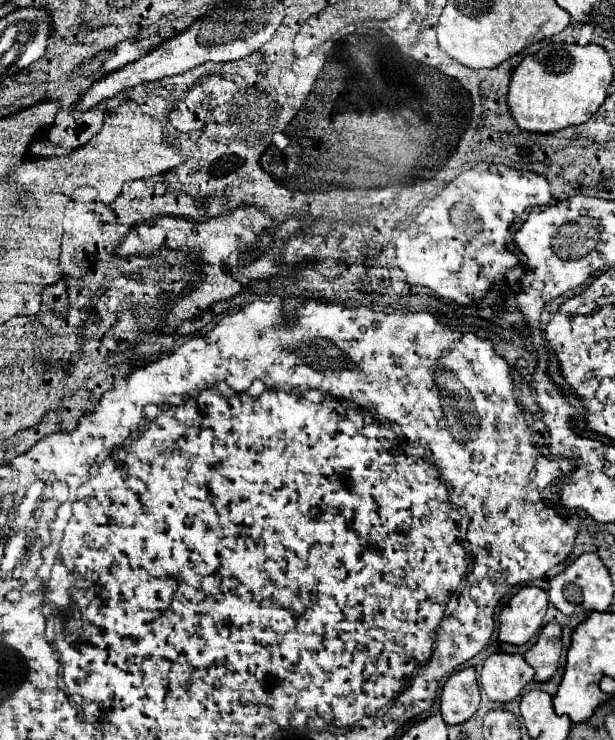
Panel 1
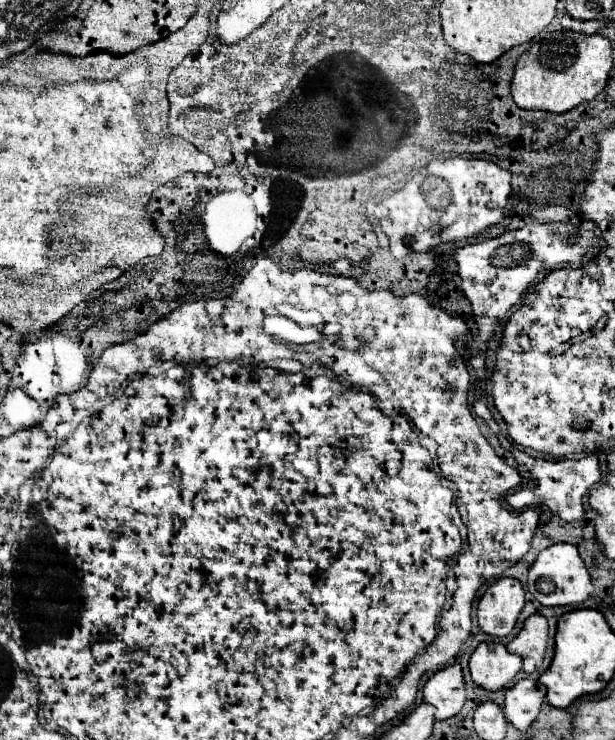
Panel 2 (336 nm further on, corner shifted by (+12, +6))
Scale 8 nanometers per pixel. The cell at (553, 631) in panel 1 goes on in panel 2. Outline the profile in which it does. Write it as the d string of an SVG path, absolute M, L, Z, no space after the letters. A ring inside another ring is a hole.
M532 615L524 621L520 633L506 645L510 653L522 657L522 669L526 673L534 673L544 659L546 653L546 639L548 639L548 623L542 615Z

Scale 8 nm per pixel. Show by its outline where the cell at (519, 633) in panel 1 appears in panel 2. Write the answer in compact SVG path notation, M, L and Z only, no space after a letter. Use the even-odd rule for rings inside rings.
M500 577L494 581L478 601L478 625L484 633L506 637L524 607L524 591L518 579Z

